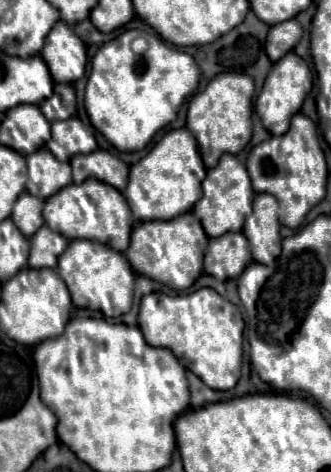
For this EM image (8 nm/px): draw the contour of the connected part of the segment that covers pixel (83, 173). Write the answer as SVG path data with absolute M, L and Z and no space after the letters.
M93 151L91 155L75 155L71 159L73 183L83 183L85 179L97 179L125 191L129 167L115 155L107 151Z

